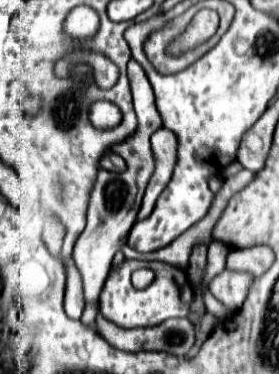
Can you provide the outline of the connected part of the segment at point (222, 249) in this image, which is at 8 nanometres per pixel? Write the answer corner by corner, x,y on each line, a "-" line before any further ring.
211,241
209,253
207,253
209,265
205,267
205,281
201,283
211,283
211,279
217,273
221,273
221,269
225,269
225,257
227,257
227,247
221,241

